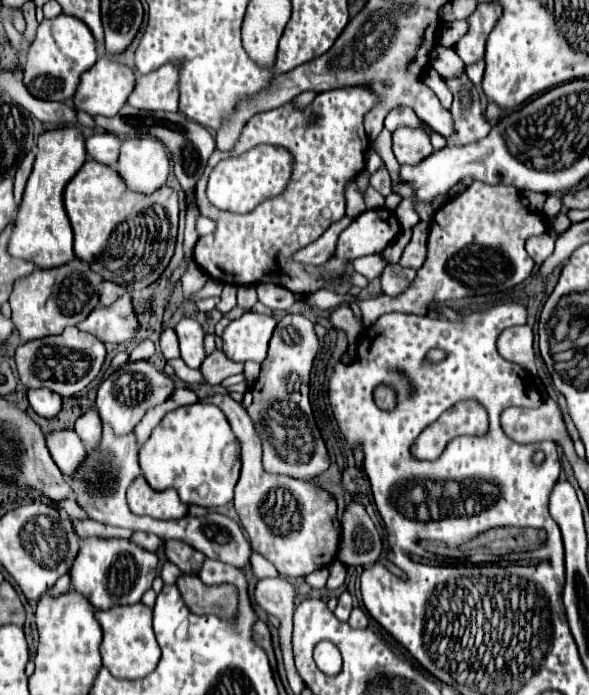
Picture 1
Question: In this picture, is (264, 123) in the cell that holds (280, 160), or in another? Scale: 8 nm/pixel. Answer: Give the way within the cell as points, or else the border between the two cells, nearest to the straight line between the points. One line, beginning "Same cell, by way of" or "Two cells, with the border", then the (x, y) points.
Two cells, with the border (269, 198), (283, 193), (290, 180), (293, 165), (290, 152), (281, 147), (262, 145), (250, 149), (247, 153), (235, 156)

